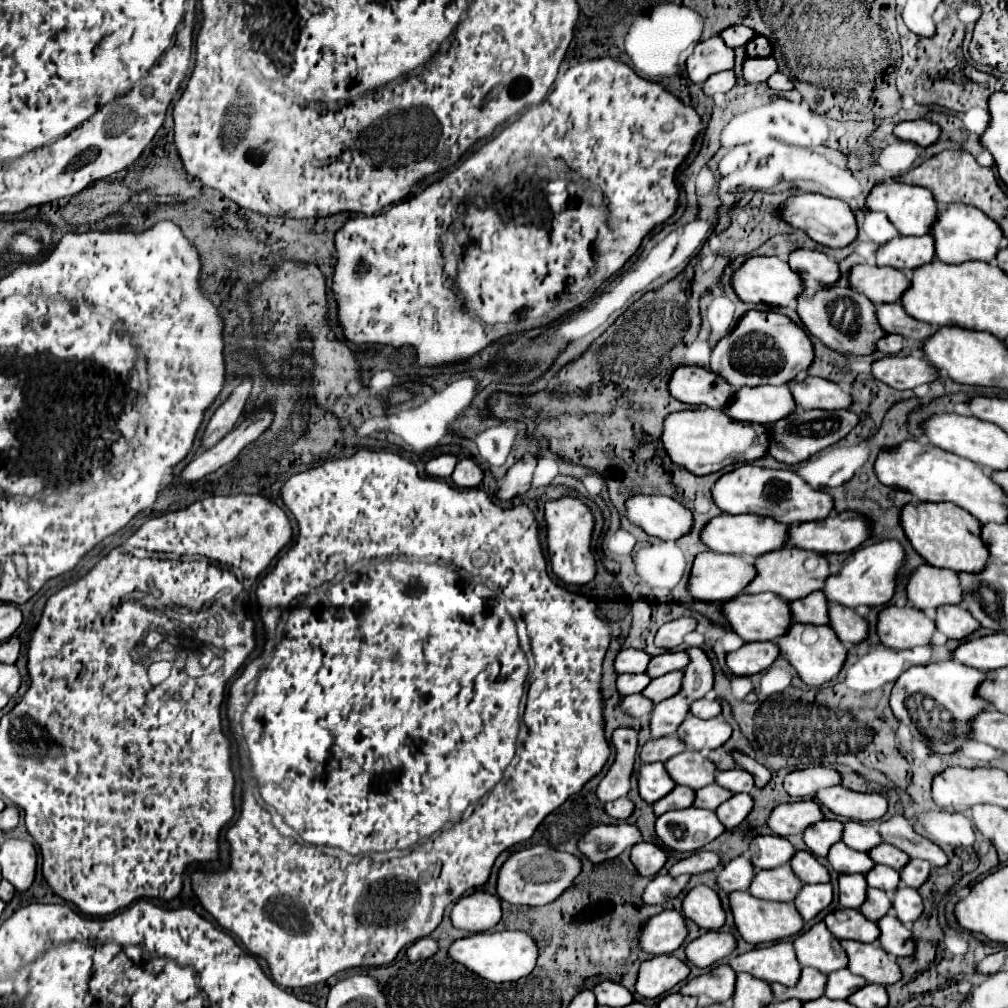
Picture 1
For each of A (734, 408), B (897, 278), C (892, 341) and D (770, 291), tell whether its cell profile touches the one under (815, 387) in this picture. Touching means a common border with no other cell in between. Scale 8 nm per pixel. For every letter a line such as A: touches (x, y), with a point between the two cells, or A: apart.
A: touches (793, 397)
B: apart
C: apart
D: apart

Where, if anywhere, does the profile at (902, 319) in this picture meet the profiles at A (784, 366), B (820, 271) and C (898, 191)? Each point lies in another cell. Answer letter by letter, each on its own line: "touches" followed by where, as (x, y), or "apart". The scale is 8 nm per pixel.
A: apart
B: apart
C: apart

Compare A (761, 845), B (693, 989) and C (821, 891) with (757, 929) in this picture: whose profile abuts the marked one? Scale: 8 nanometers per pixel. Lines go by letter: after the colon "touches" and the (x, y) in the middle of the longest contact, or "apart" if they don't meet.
A: apart
B: apart
C: touches (799, 912)

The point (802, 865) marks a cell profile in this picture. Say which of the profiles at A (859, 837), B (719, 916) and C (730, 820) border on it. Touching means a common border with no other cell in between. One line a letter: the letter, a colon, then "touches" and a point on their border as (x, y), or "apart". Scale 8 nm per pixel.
A: apart
B: apart
C: apart

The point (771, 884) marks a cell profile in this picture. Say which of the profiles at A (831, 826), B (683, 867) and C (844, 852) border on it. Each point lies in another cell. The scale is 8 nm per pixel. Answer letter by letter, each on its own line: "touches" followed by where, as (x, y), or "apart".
A: apart
B: apart
C: apart

